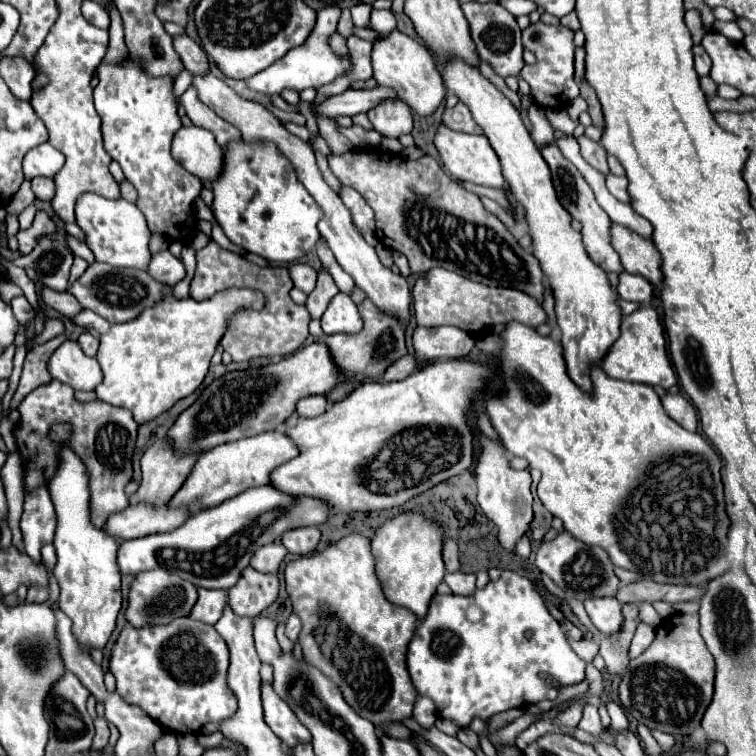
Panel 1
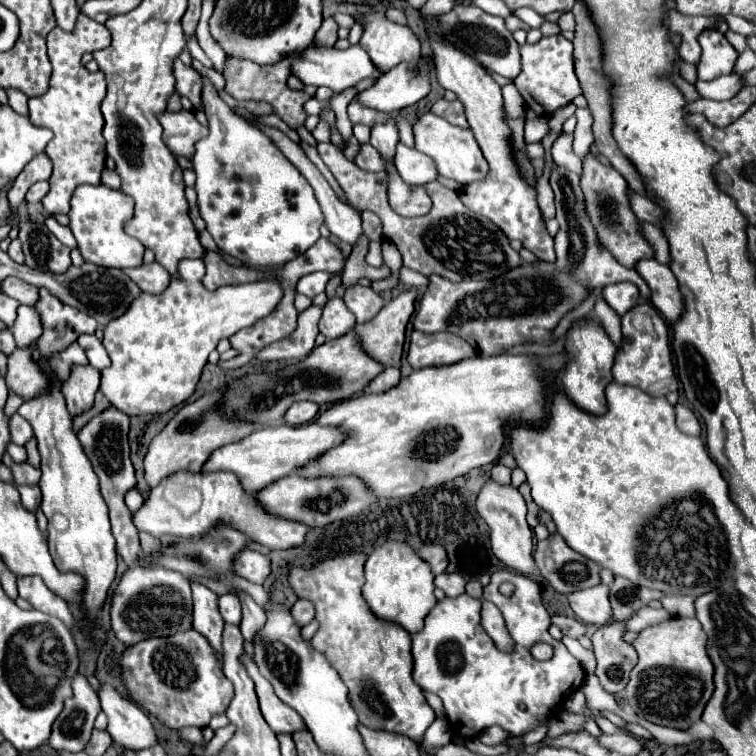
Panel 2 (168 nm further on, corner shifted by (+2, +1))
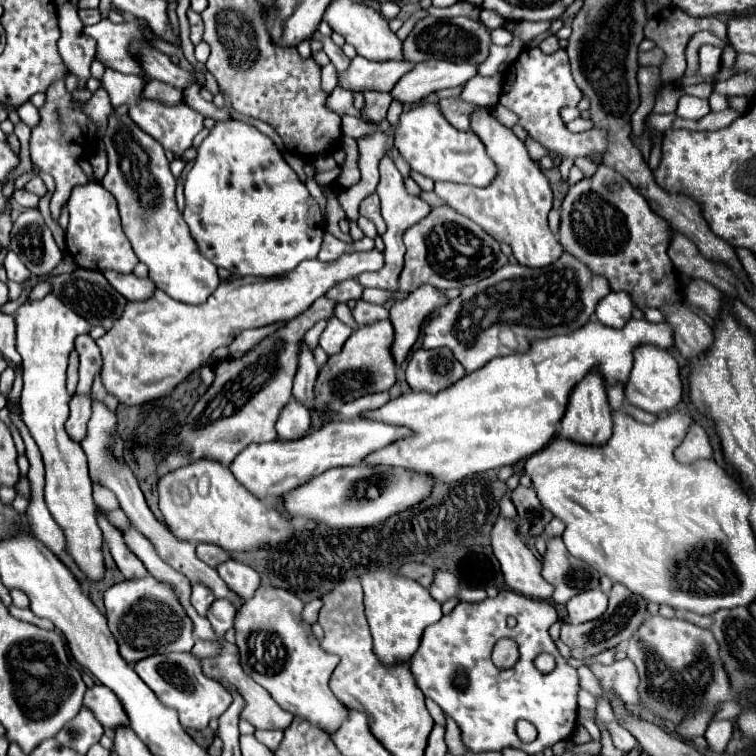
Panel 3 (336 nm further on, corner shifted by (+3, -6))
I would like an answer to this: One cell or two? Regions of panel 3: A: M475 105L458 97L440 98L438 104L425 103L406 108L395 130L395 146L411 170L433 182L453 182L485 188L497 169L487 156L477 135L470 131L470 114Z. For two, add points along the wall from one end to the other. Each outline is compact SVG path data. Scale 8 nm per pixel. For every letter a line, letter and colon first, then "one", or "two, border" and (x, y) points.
A: two, border (438, 104), (440, 113), (448, 122), (460, 130), (469, 130)

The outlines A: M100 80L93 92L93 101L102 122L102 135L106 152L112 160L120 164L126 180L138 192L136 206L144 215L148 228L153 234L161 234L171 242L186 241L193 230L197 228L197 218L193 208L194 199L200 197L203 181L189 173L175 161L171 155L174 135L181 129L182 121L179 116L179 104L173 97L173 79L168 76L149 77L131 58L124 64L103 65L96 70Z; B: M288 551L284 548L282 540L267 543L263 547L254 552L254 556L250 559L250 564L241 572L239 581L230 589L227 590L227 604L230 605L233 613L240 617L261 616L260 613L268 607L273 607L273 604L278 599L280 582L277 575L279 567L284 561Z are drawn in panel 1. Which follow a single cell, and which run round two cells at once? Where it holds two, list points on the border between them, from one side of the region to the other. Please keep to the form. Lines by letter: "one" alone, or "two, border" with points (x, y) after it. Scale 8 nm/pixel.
A: one
B: two, border (248, 564), (263, 572), (276, 573)

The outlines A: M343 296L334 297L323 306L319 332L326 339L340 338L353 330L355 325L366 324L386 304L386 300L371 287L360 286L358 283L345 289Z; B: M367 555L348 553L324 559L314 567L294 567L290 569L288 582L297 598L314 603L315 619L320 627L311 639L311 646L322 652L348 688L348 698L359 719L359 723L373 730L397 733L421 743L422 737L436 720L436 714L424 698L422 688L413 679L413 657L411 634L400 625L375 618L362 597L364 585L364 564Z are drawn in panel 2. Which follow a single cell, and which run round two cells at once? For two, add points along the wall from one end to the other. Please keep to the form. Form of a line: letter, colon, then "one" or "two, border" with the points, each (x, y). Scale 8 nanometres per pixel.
A: two, border (343, 298), (345, 307), (354, 316), (356, 324)
B: one

